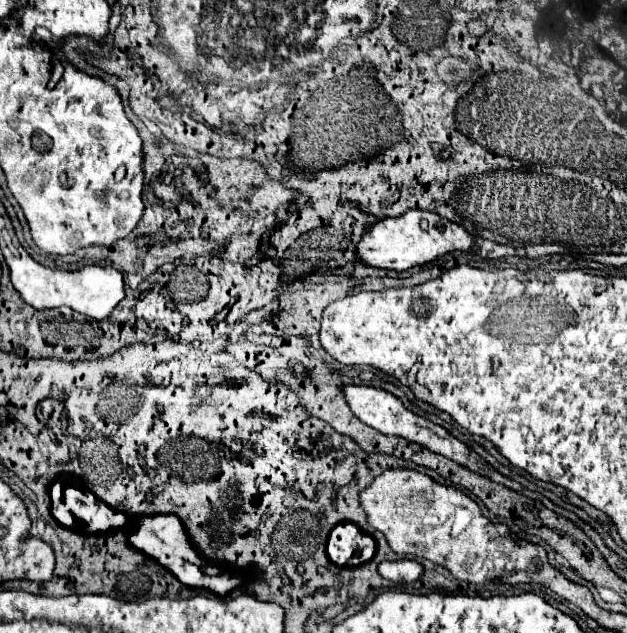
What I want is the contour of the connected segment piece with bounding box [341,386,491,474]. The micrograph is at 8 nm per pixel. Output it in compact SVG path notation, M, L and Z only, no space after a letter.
M341 386L341 392L351 408L351 412L367 426L379 430L381 434L389 434L389 436L401 436L409 442L417 442L425 448L429 448L435 454L443 454L449 460L455 460L457 464L473 470L473 472L485 472L491 470L491 466L487 466L485 460L481 460L473 450L469 450L463 442L459 442L455 436L451 436L445 428L409 412L399 398L395 398L391 392L381 390L381 388L373 388L373 386Z

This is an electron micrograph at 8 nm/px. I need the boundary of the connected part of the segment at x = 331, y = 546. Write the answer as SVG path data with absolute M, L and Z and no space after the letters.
M353 522L335 526L327 540L327 556L337 566L361 566L373 558L375 548L371 534L359 530Z

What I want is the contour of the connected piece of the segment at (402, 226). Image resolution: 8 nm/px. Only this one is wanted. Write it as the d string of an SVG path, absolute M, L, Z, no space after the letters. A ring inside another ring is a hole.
M407 210L405 214L401 214L397 218L381 218L375 224L367 226L361 242L355 248L357 248L355 250L357 260L361 264L403 272L403 270L409 270L411 266L431 262L441 254L447 254L453 250L467 250L469 246L467 246L465 228L461 228L433 212L425 214L425 210ZM425 218L427 218L427 226L421 224L421 222L425 222Z

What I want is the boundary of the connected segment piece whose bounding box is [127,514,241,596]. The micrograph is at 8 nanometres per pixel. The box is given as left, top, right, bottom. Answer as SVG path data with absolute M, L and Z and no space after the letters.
M157 514L157 516L135 516L135 524L131 526L131 530L127 532L127 542L131 542L131 546L135 546L137 550L145 552L147 556L155 558L161 566L165 566L169 572L173 572L185 586L191 588L205 588L211 590L219 596L229 594L231 590L235 590L241 584L241 578L237 578L233 574L231 568L225 566L225 572L217 572L213 576L209 576L207 572L203 572L205 560L199 556L199 552L191 546L189 536L181 524L181 520L173 514Z

